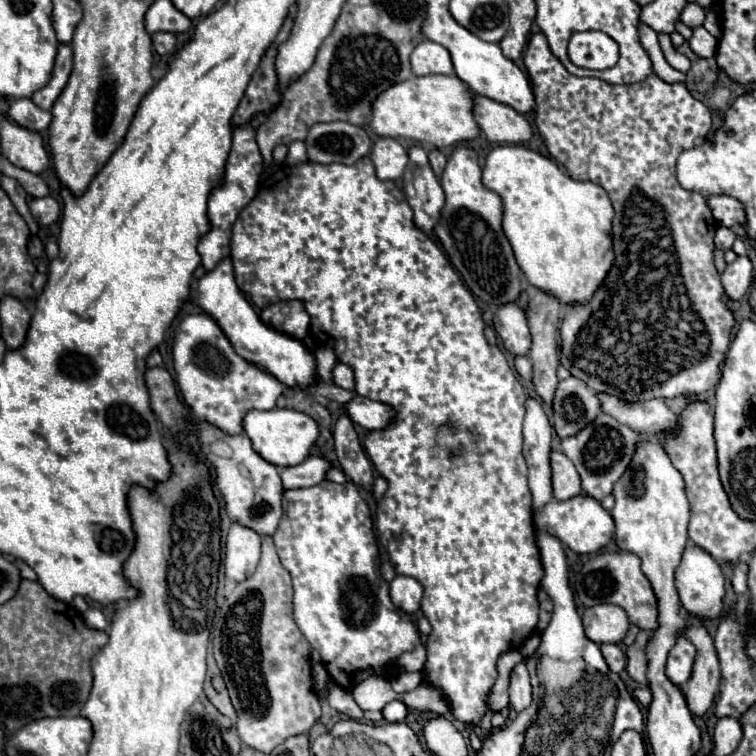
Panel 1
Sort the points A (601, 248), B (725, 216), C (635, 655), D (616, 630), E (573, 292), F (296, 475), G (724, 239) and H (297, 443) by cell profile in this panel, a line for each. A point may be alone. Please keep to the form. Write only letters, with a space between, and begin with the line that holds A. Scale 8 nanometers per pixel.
A E
B
C
D
F
G
H

